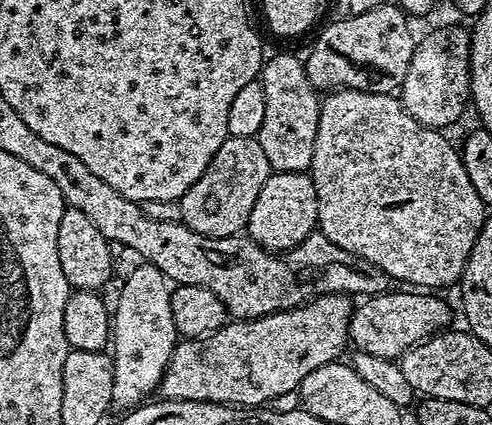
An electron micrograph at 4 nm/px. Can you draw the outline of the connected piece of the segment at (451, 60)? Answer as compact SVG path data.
M466 25L439 26L429 31L427 38L420 37L397 97L413 120L429 128L444 131L445 127L458 123L462 114L469 110L471 100L470 29Z

